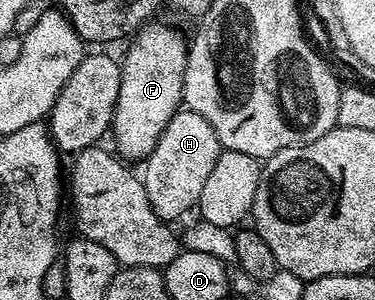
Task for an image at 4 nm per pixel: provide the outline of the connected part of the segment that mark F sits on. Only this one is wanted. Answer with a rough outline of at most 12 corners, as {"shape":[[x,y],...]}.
{"shape":[[150,21],[120,59],[111,139],[148,158],[183,102],[187,38]]}

